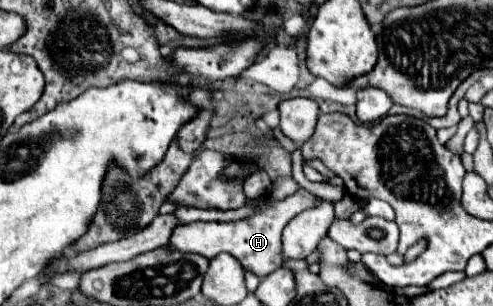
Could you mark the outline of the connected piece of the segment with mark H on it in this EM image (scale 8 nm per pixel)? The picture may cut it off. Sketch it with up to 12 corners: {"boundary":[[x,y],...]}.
{"boundary":[[300,189],[230,223],[194,221],[168,247],[212,259],[224,251],[266,277],[282,265],[282,229],[314,205]]}

